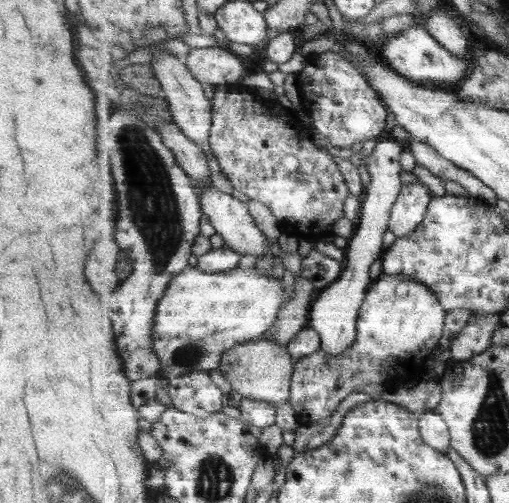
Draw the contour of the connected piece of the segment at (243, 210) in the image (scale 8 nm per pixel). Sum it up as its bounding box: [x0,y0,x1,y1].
[199,187,271,257]

